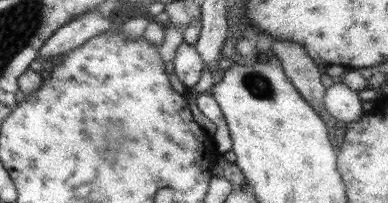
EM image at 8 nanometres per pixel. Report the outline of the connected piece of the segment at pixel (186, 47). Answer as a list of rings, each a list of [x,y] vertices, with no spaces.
[[[178,40],[179,46],[175,50],[175,56],[172,60],[173,72],[176,74],[179,82],[184,86],[184,96],[187,98],[188,91],[193,89],[201,78],[201,70],[204,63],[195,50],[194,45],[184,43]]]

